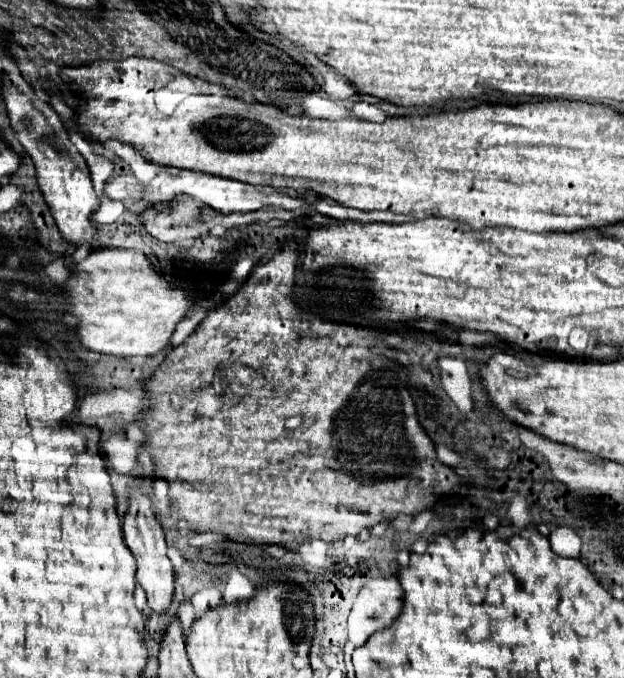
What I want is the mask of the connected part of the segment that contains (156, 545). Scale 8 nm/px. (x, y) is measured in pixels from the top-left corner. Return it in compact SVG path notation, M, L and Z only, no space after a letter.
M122 475L120 477L124 483L128 483L128 491L130 491L130 501L128 501L128 511L124 515L124 541L130 547L132 555L138 561L138 583L144 587L146 595L148 595L148 603L154 611L166 611L174 593L174 571L172 571L172 563L166 555L166 539L164 539L164 529L160 525L160 521L156 519L154 513L146 511L152 505L150 495L142 493L142 485L144 485L144 477L140 475Z

